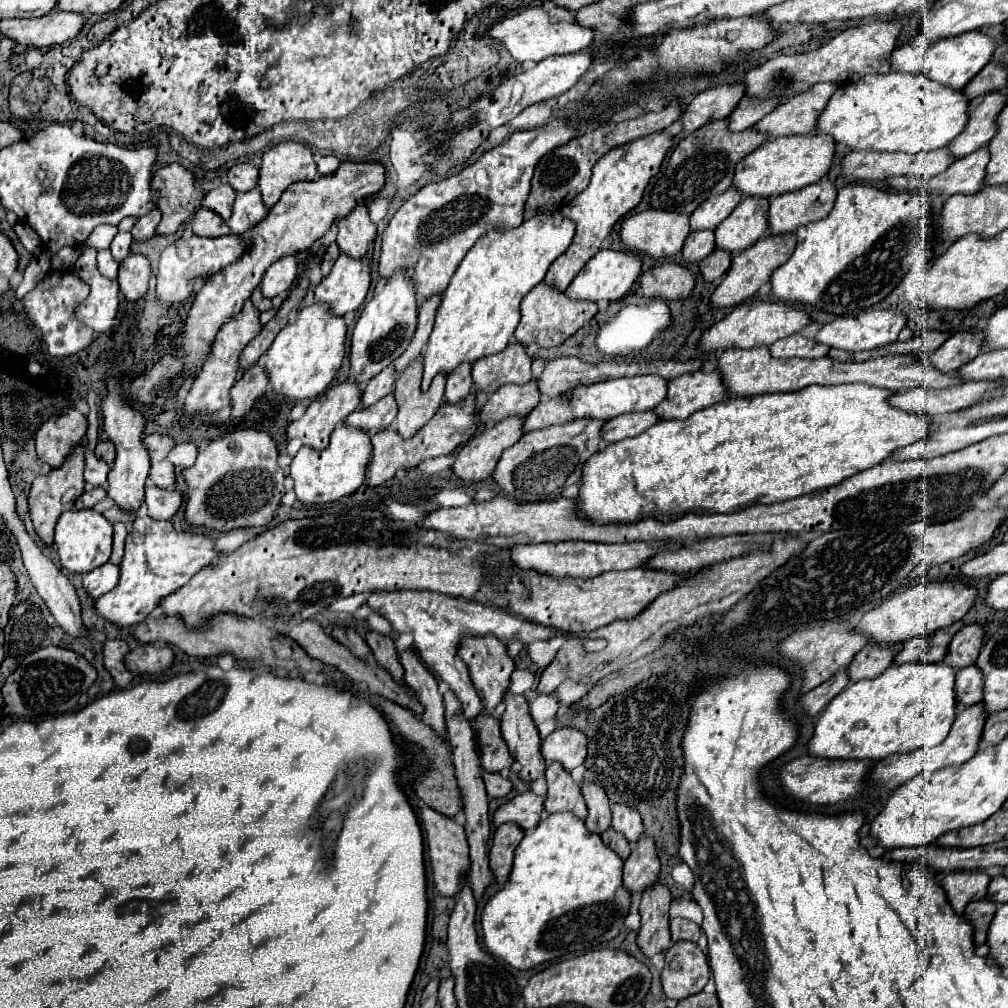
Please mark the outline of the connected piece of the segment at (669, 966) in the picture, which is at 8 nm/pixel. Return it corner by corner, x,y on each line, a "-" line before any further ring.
678,941
666,951
662,987
668,999
682,1001
700,993
710,979
706,953
692,941

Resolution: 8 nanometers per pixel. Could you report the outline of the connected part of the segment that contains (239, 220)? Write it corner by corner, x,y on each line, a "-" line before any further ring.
258,189
246,191
246,193
236,193
236,201
232,205
232,217
226,221
232,229
232,233
240,235
248,229
252,229
254,225
260,223
260,219
264,219
266,215
266,207
262,203
262,197
258,195

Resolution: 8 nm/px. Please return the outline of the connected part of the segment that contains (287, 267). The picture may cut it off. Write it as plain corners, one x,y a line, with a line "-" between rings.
286,255
278,259
274,265
270,265
270,269
264,273
264,279
260,283
262,293
272,299
288,291
294,285
296,277
298,277
298,259
294,255

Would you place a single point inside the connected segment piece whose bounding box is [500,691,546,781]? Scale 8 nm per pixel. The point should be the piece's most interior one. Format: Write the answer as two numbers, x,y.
518,729

